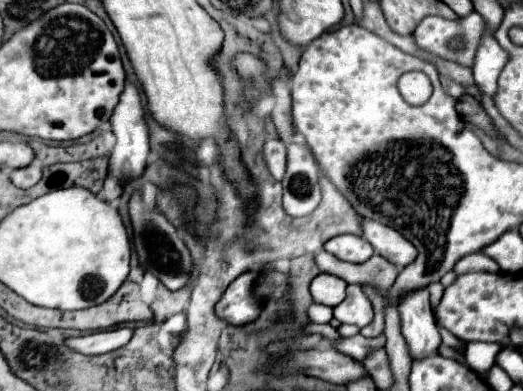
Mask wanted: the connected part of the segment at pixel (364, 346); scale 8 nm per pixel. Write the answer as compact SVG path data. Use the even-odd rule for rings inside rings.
M356 334L356 336L350 336L350 338L334 340L334 342L330 342L330 346L332 346L334 350L338 350L338 352L342 352L342 354L346 354L346 356L358 360L358 362L362 362L362 358L364 358L370 350L384 346L384 336L378 336L378 338L372 338L372 340L370 340L370 338L362 338L360 334Z

